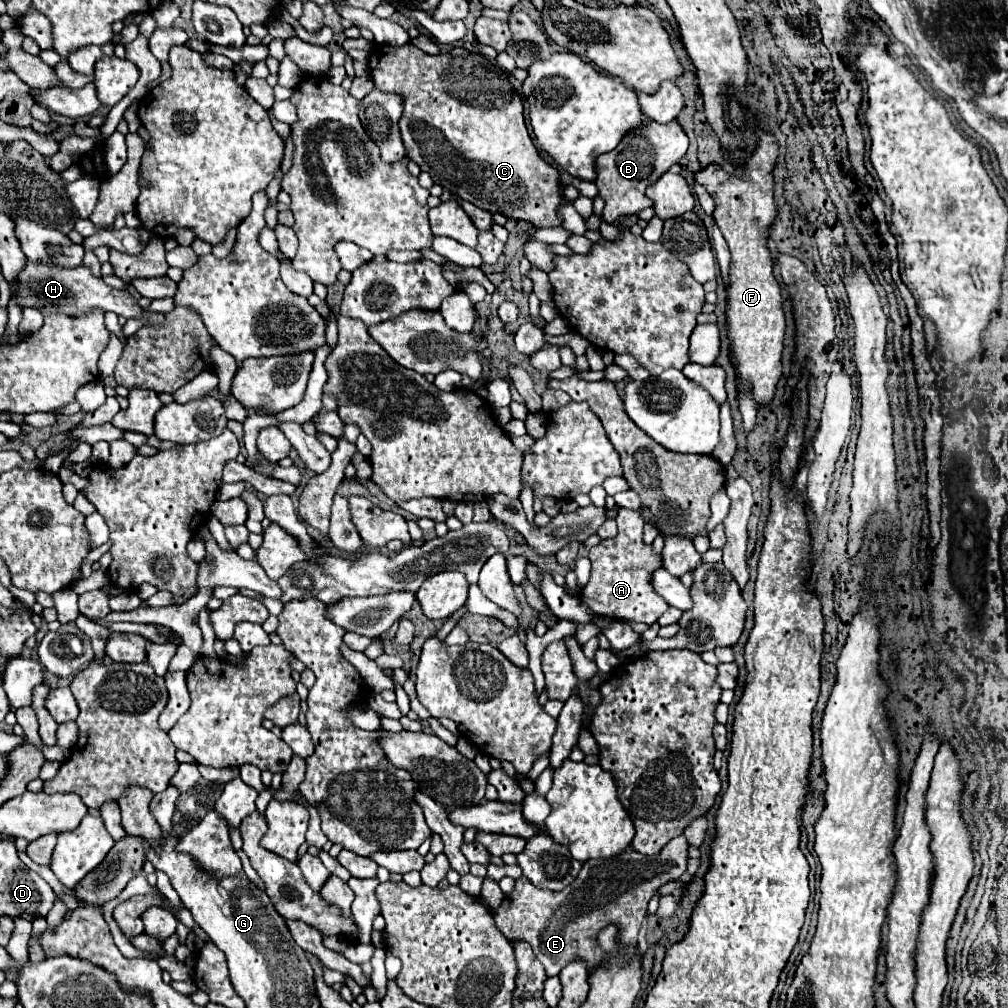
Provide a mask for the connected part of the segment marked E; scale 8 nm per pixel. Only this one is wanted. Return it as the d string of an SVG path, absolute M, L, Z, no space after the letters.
M680 835L674 837L654 859L638 855L630 847L614 859L590 859L580 869L578 879L560 893L538 889L526 877L520 877L516 879L514 891L502 899L500 907L494 909L492 915L508 941L530 943L548 977L560 975L562 967L574 959L586 961L588 973L592 973L604 957L604 949L598 947L598 933L606 925L618 927L618 951L628 955L634 953L648 901L664 883L686 875L688 847L688 839Z

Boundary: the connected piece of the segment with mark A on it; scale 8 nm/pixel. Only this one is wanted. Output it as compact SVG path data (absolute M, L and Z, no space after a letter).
M620 509L616 523L618 523L618 535L614 539L604 539L590 549L588 559L592 561L592 575L588 585L580 591L580 599L598 617L630 619L636 623L652 625L670 607L652 589L650 583L652 573L662 567L662 555L658 555L652 549L652 545L646 545L642 541L644 519L638 511Z

